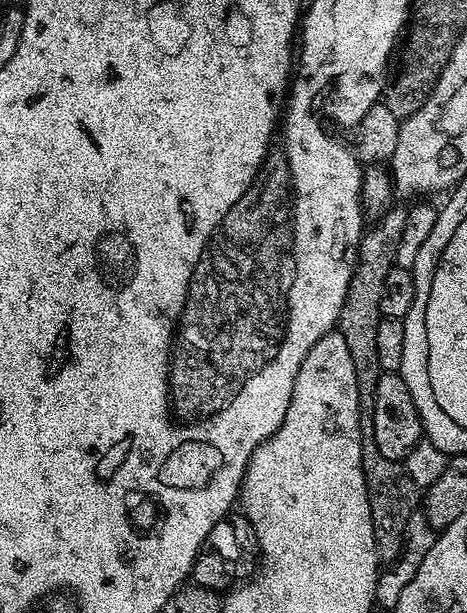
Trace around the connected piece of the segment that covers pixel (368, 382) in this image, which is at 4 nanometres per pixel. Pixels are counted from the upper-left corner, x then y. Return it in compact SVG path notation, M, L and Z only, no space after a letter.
M389 208L388 212L381 213L375 218L376 226L369 228L364 236L360 239L360 252L356 259L356 270L350 279L350 287L346 291L346 299L342 303L340 320L338 322L338 332L342 339L346 339L346 347L350 350L350 359L354 359L354 371L358 379L358 427L360 428L360 442L362 443L362 471L366 479L368 488L368 498L370 499L370 511L372 512L372 522L374 523L374 539L376 540L376 550L380 556L381 562L391 563L396 560L404 545L404 528L406 519L421 504L422 489L421 486L410 479L410 475L405 471L403 464L398 461L386 459L382 451L374 444L374 395L378 387L378 379L381 375L381 367L378 363L378 346L374 339L378 335L378 323L380 322L380 304L382 303L382 287L386 283L386 275L396 264L396 252L398 243L402 239L402 231L406 229L406 219L408 218L408 209Z

